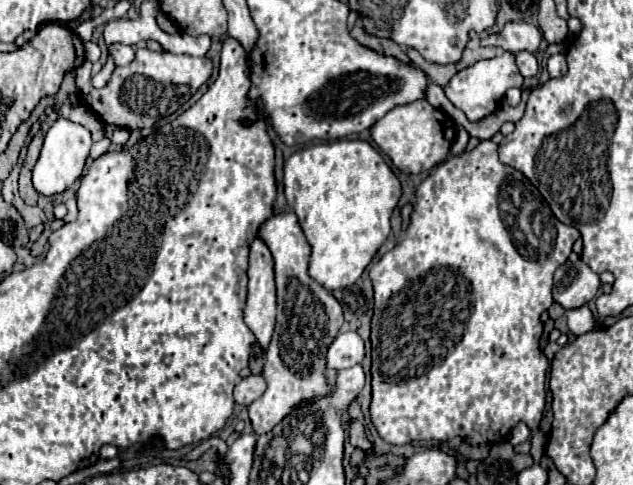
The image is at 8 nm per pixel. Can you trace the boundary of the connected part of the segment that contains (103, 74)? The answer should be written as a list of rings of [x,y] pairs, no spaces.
[[[108,55],[108,61],[106,61],[106,65],[92,77],[92,87],[94,89],[100,89],[100,87],[104,87],[108,81],[110,81],[110,77],[112,77],[112,71],[114,71],[114,59]]]

